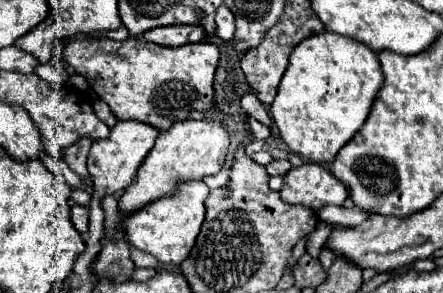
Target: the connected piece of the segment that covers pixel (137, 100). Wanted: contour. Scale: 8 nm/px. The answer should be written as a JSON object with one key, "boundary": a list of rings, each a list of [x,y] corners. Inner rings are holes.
{"boundary":[[[73,39],[63,51],[71,67],[83,75],[93,91],[111,107],[117,119],[135,119],[167,131],[177,121],[187,121],[191,111],[217,111],[213,97],[219,47],[209,41],[183,47],[159,47],[143,39],[127,41]]]}

